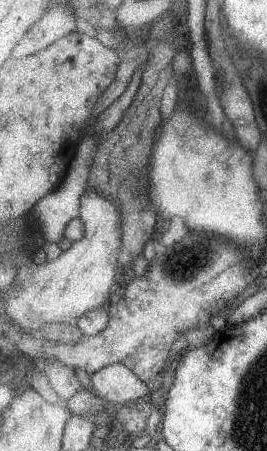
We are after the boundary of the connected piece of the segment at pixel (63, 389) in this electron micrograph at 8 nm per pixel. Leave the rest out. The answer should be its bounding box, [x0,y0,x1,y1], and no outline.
[45,354,83,400]

